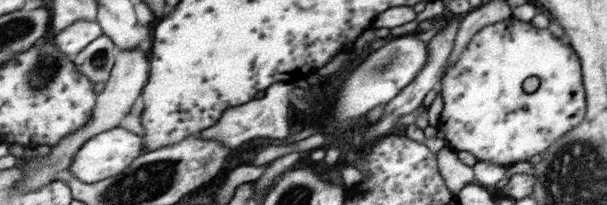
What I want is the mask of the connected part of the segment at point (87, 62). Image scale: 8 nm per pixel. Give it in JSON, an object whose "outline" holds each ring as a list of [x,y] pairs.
{"outline":[[[101,35],[73,58],[76,67],[91,77],[93,83],[106,84],[111,79],[121,49],[108,36]]]}

